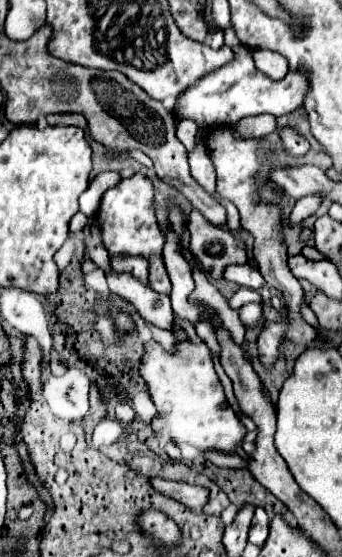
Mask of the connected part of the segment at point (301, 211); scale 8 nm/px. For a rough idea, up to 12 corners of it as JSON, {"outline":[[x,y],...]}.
{"outline":[[318,193],[296,199],[288,227],[298,227],[324,201]]}

